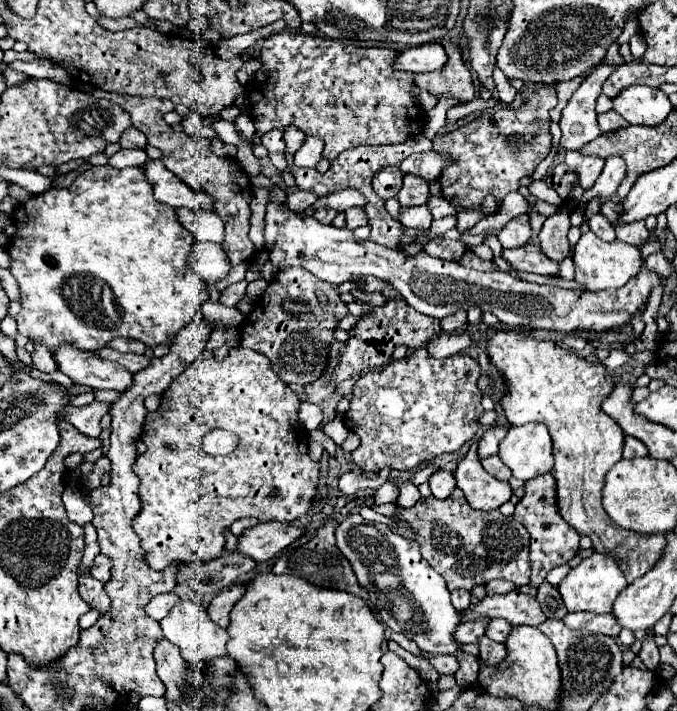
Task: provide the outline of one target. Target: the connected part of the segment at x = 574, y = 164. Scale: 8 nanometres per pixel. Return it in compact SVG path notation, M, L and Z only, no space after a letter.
M567 152L565 164L569 168L573 168L573 172L577 172L579 184L583 188L591 188L595 184L597 176L601 174L601 168L605 166L605 160L597 158L597 156L583 156L579 152Z

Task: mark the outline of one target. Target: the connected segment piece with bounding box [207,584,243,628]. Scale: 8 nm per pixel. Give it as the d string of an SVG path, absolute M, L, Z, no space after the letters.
M235 584L235 586L231 586L229 590L219 592L219 594L209 602L209 608L207 608L209 618L211 618L217 626L227 628L231 608L233 608L233 604L235 604L241 596L243 596L243 586L241 586L241 584Z

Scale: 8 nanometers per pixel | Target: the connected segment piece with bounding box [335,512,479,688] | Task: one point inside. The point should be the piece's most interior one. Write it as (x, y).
(409, 595)

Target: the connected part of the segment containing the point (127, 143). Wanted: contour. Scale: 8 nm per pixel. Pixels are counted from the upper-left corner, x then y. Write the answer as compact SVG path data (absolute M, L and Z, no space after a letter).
M129 128L129 132L125 132L121 136L119 144L121 144L121 148L145 148L147 146L147 138L137 128Z

